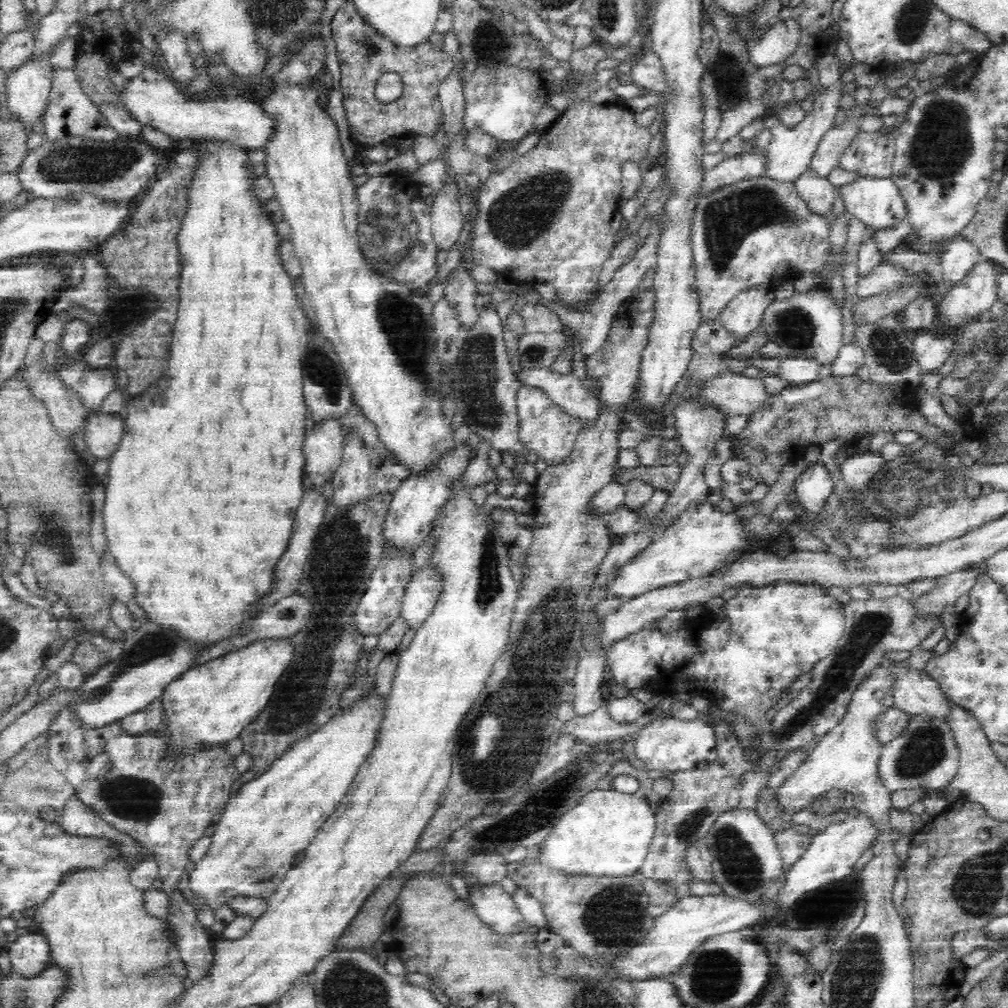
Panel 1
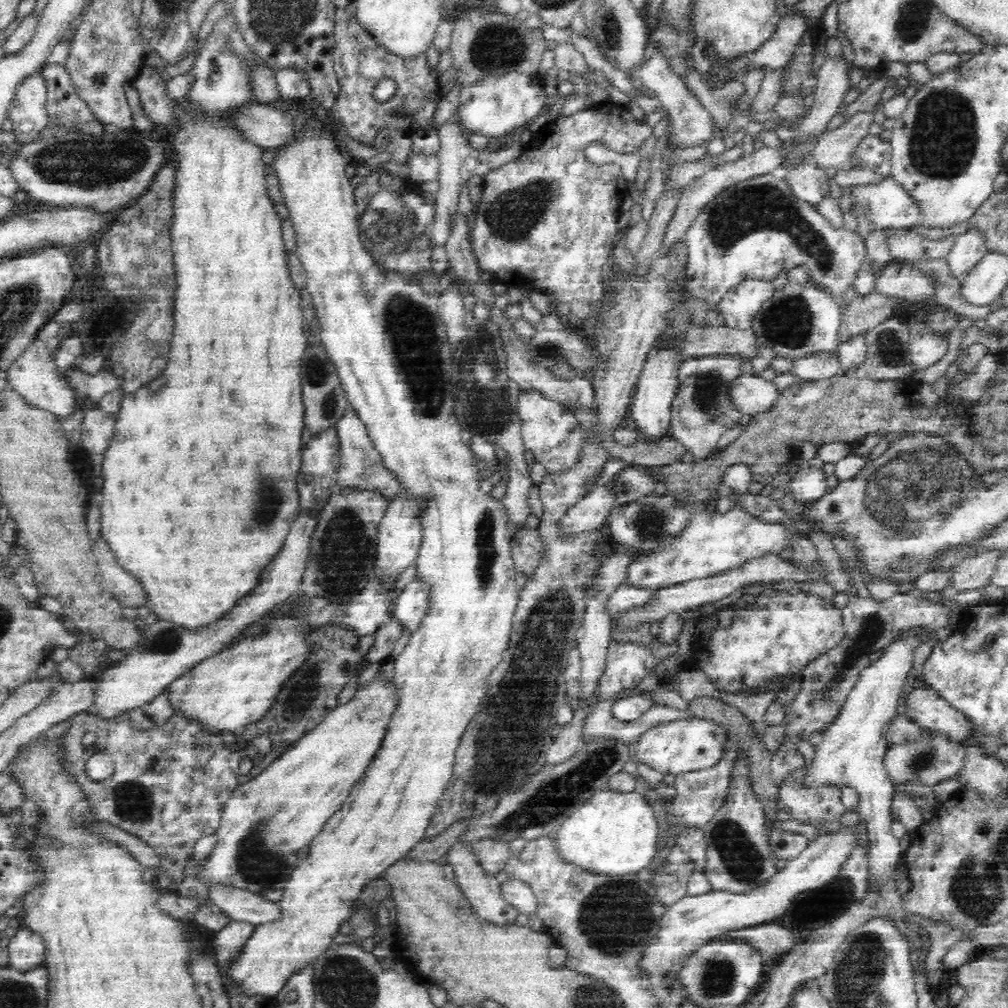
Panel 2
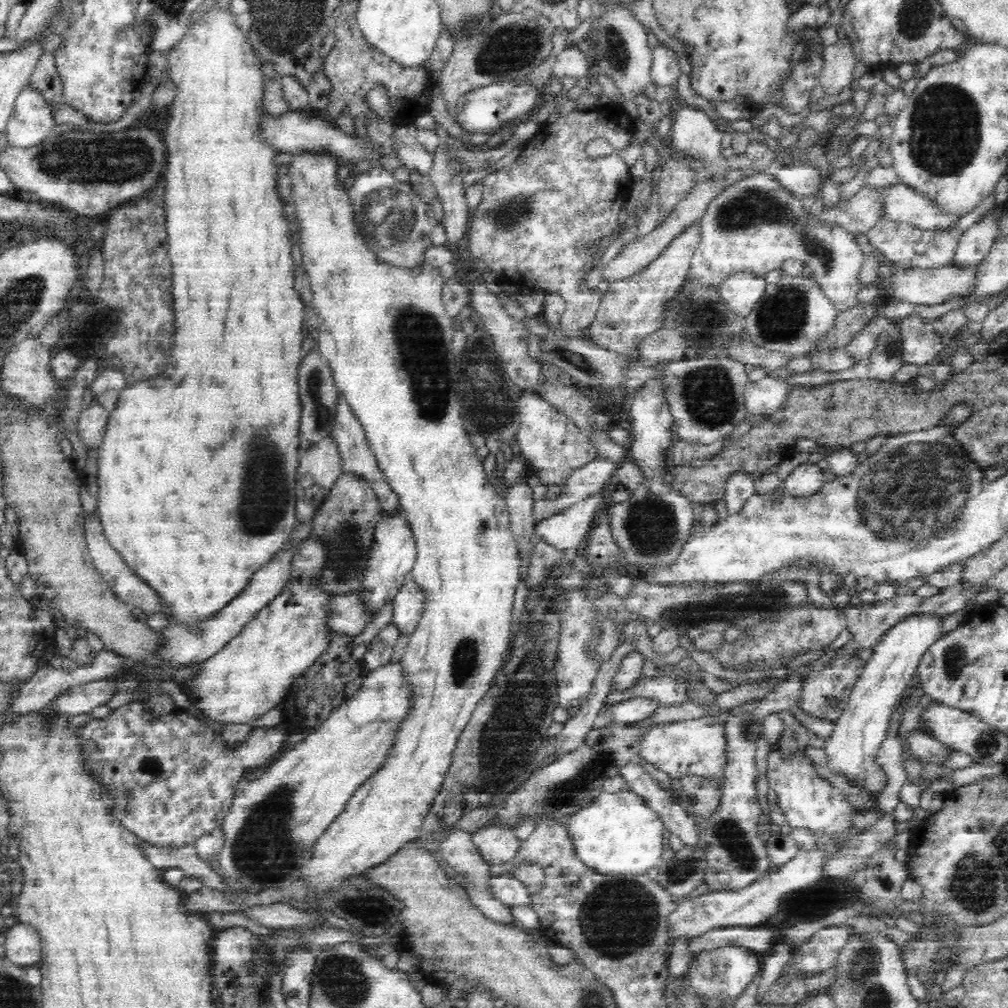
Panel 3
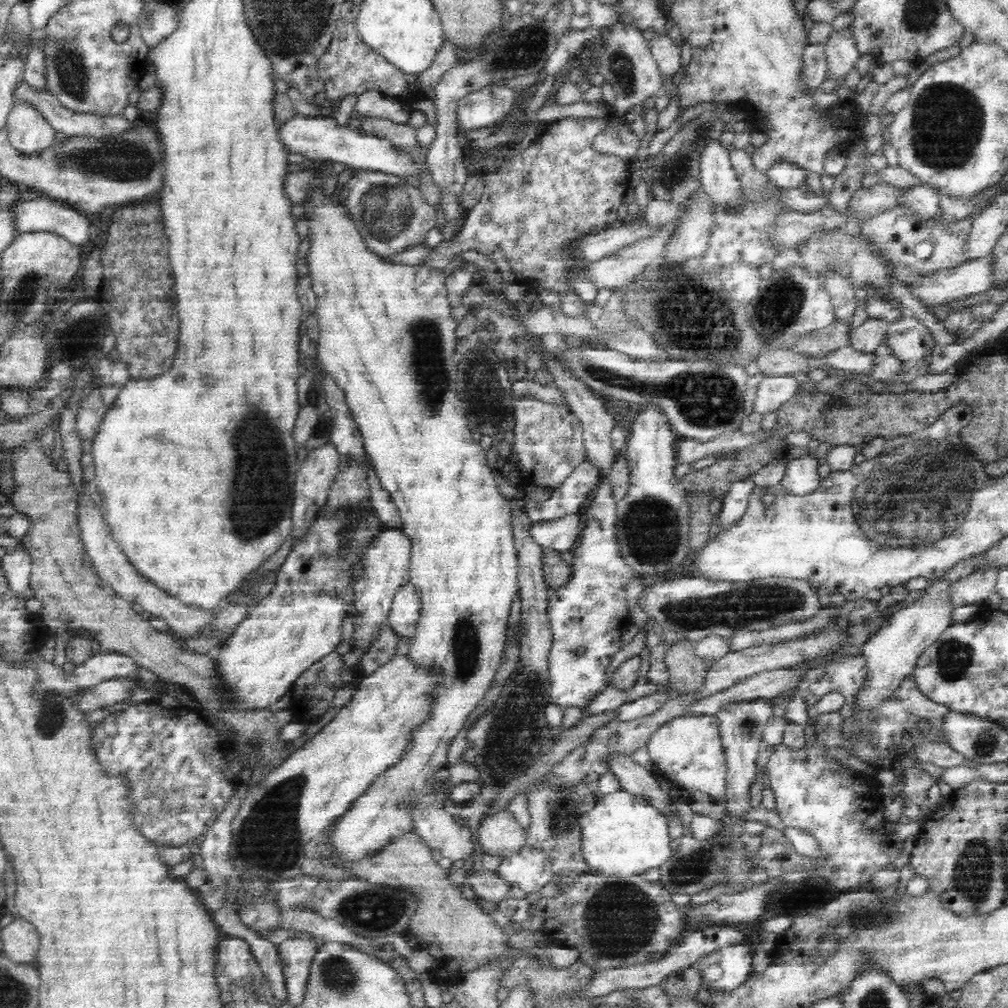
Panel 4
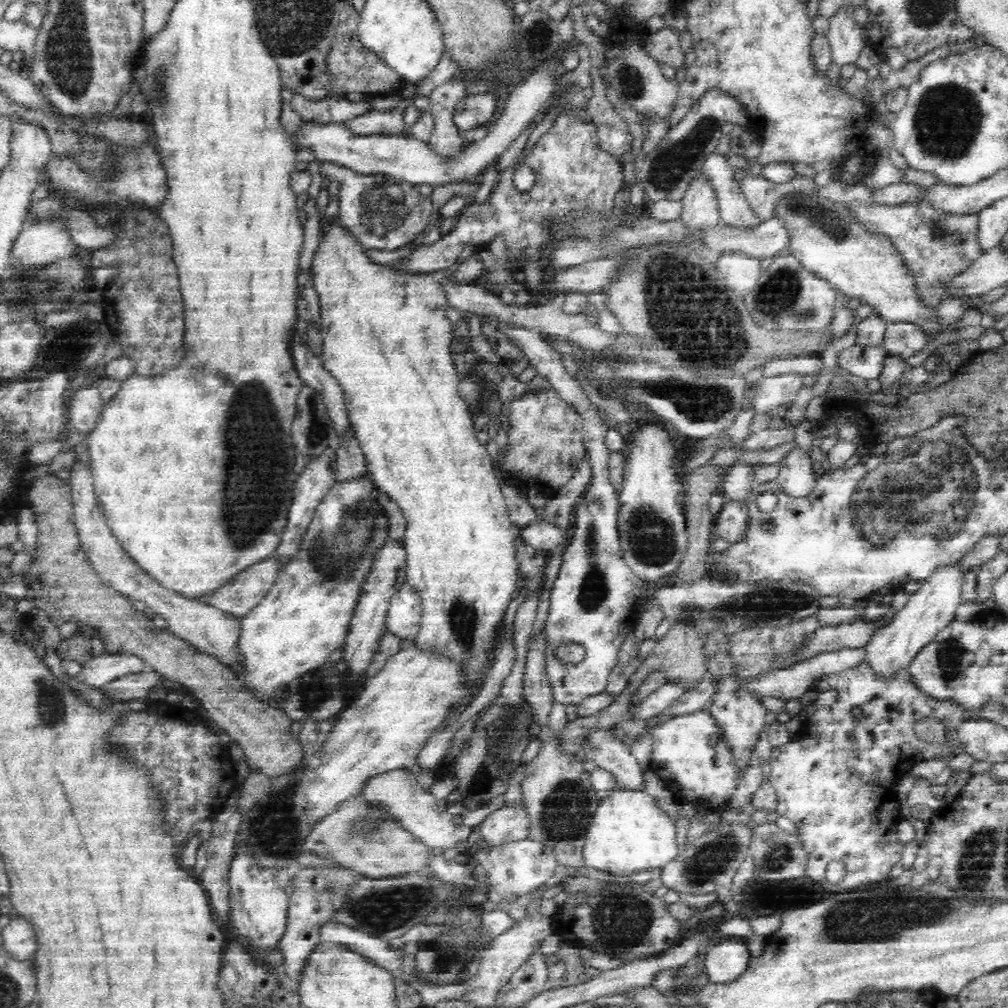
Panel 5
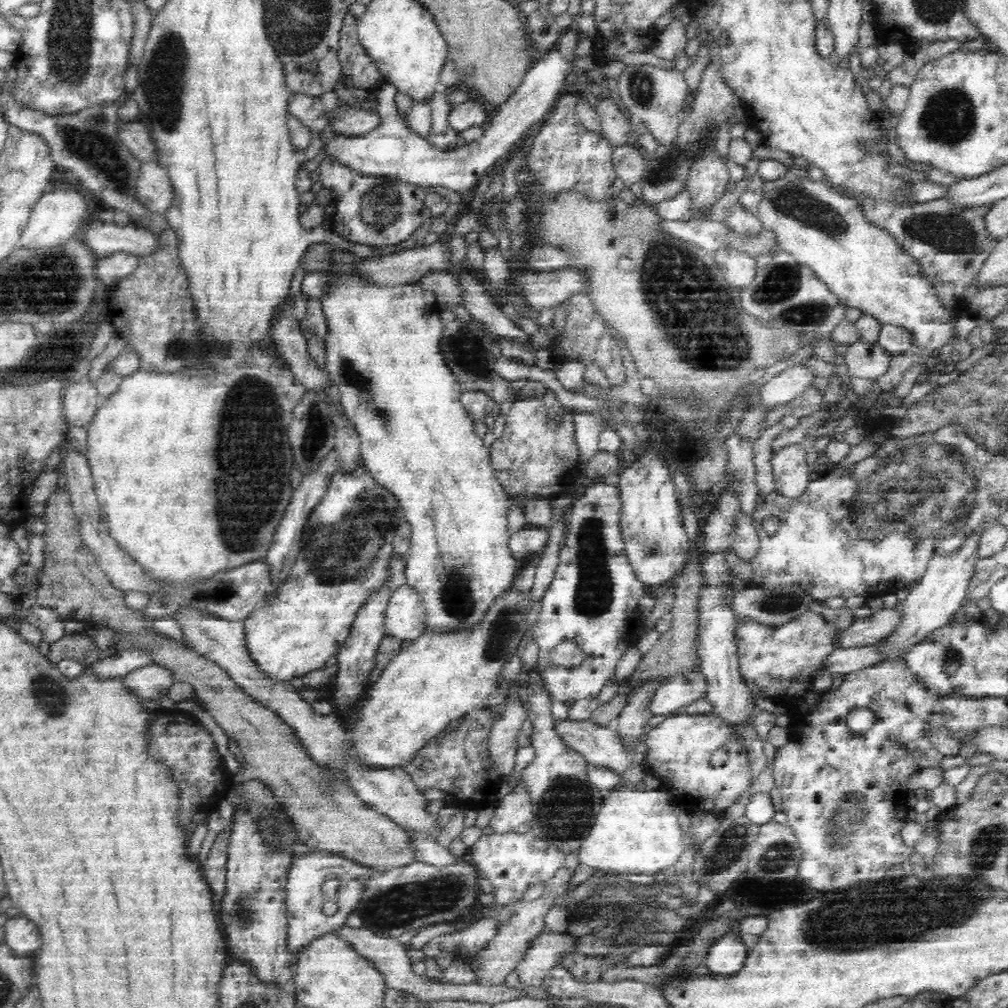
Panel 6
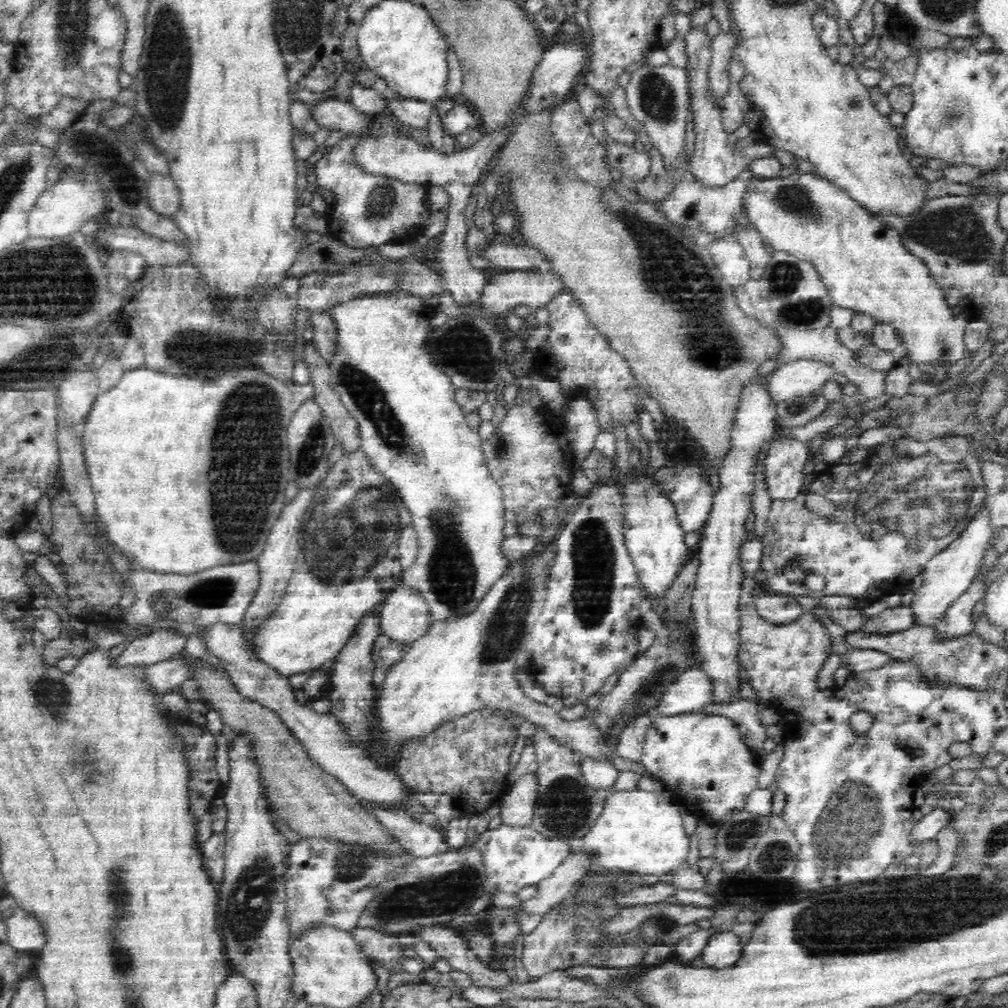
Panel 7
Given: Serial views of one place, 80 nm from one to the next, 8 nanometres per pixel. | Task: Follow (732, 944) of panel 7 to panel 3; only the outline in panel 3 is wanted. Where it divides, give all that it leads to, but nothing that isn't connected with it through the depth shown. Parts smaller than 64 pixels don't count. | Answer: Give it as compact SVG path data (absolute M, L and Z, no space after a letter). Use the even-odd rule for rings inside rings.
M730 945L718 947L701 952L690 966L691 985L696 989L700 997L728 999L741 994L759 969L756 958L756 950L748 947ZM709 969L717 969L718 974L711 979L705 978L704 974Z

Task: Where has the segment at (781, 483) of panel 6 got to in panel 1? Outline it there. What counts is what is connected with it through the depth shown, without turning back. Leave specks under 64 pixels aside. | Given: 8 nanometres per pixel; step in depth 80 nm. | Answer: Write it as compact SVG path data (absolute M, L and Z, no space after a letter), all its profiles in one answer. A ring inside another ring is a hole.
M809 464L794 480L794 494L804 509L813 514L820 513L833 487L830 473L823 464Z

